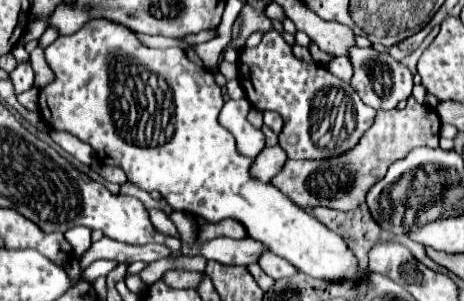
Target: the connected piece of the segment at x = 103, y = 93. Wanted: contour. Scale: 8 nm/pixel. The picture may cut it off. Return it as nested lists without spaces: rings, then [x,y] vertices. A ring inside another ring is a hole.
[[[96,19],[74,35],[58,37],[44,53],[50,69],[56,73],[56,81],[40,89],[42,119],[52,129],[68,131],[88,143],[102,165],[120,167],[128,181],[138,183],[144,191],[160,191],[174,211],[204,215],[210,223],[222,219],[240,221],[252,239],[260,241],[306,275],[320,279],[350,279],[352,285],[364,283],[366,275],[356,271],[356,257],[342,237],[292,203],[272,183],[262,183],[250,175],[254,161],[238,153],[234,135],[218,123],[224,99],[214,75],[192,63],[184,49],[146,47],[126,25]]]

